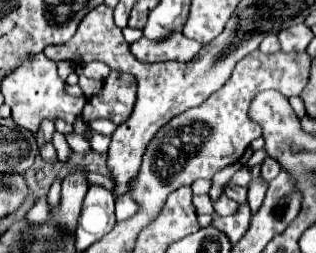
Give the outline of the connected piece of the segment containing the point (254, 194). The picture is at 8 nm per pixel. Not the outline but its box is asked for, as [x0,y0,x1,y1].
[247,166,267,214]

